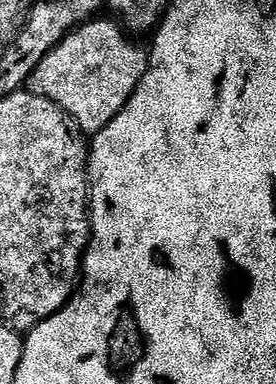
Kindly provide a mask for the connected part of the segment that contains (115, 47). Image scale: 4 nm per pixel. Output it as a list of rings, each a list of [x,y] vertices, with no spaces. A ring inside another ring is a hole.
[[[98,16],[89,22],[83,22],[52,52],[48,52],[48,56],[44,56],[40,64],[36,64],[36,72],[32,79],[33,93],[55,102],[77,122],[83,135],[86,136],[99,134],[105,126],[112,124],[112,120],[116,120],[116,116],[130,103],[140,80],[144,80],[147,70],[150,69],[147,47],[137,46],[116,23],[102,17]]]

